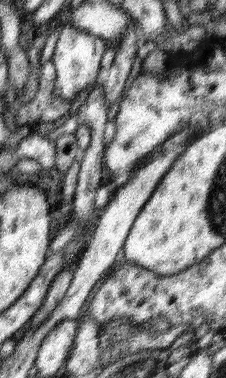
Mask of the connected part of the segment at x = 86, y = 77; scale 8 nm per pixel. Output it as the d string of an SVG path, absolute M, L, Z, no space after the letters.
M68 22L64 23L53 56L50 59L56 69L54 94L71 103L85 87L95 84L97 74L101 69L101 57L103 57L109 44L107 39L91 35L86 31L79 31Z

